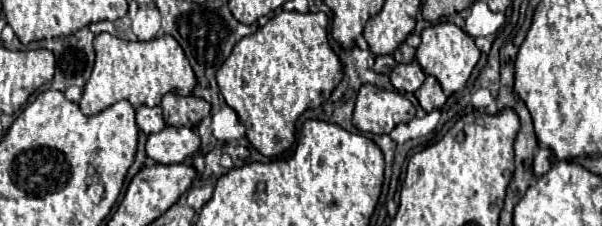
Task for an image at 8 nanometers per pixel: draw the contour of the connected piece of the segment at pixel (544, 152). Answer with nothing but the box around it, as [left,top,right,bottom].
[532,148,552,178]

